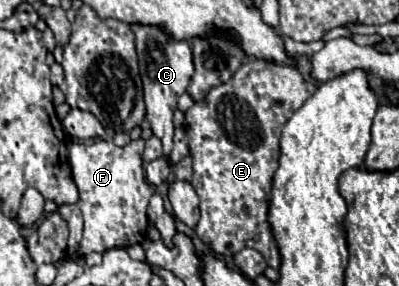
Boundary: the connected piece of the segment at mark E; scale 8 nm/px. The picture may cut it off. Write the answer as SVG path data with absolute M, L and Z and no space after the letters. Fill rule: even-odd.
M249 57L235 75L217 87L213 87L205 99L197 101L185 113L185 133L189 137L189 151L193 157L193 179L201 203L199 203L199 223L195 233L203 243L211 247L213 253L223 257L233 257L239 249L253 247L263 253L269 267L279 269L279 245L275 245L275 235L267 221L267 205L271 203L271 177L277 169L279 159L279 133L283 125L291 119L295 109L303 107L303 101L315 93L315 85L305 81L293 65L277 65L271 61Z

